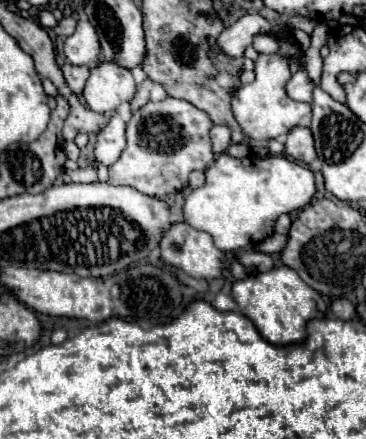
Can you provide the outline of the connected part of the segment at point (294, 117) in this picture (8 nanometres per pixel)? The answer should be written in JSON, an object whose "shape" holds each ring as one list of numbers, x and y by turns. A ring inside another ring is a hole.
{"shape":[[280,36,278,42,280,42,278,52,258,56,256,68,254,68,256,80,246,84,246,86,240,86,232,98,234,116,236,116,242,132,252,140,270,140,270,138,276,138,280,134,286,134,290,128,298,126,304,116,308,116,312,112,310,104,296,102,284,92,294,70,298,70,298,66,300,66,300,52,298,50,292,52,292,46,286,42,284,36],[292,60,294,60,294,70,290,64]]}

